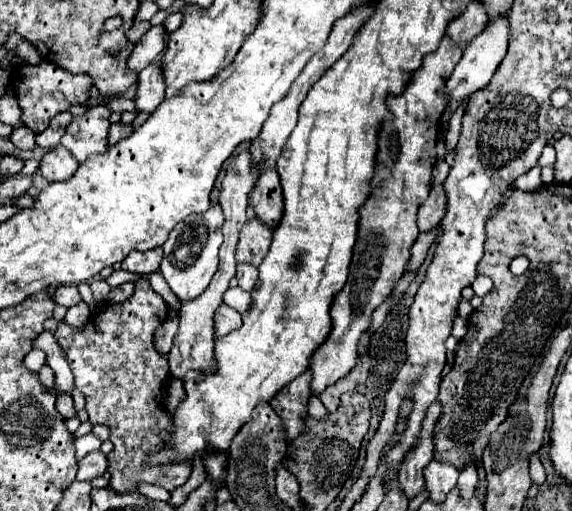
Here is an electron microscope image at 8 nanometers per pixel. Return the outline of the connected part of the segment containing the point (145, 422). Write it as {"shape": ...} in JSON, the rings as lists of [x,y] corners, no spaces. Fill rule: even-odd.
{"shape":[[[143,276],[135,282],[135,292],[129,300],[123,304],[103,304],[95,316],[89,318],[83,330],[75,330],[67,326],[65,322],[59,322],[59,328],[55,332],[55,338],[59,340],[61,348],[67,352],[67,362],[75,376],[75,388],[83,392],[85,396],[85,408],[89,412],[91,424],[105,424],[111,430],[109,440],[113,442],[113,452],[109,458],[109,472],[111,472],[111,488],[117,492],[133,490],[135,484],[147,482],[153,486],[163,486],[165,490],[175,490],[183,486],[191,474],[191,464],[169,464],[169,466],[145,466],[143,458],[147,454],[153,454],[161,450],[161,438],[159,432],[165,428],[171,428],[171,418],[163,412],[163,398],[165,398],[165,380],[169,374],[167,358],[155,352],[153,348],[153,334],[155,328],[167,318],[167,304],[165,300],[153,292],[149,278]]]}

